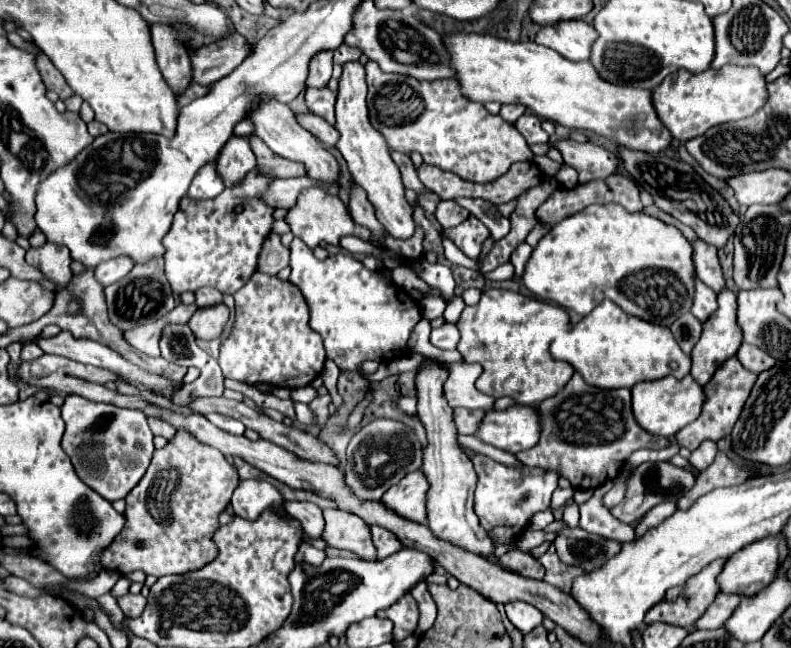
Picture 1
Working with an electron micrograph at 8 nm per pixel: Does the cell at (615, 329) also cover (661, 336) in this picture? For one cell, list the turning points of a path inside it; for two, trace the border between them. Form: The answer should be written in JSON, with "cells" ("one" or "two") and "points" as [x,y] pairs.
{"cells":"one","points":[[622,344],[659,347]]}

